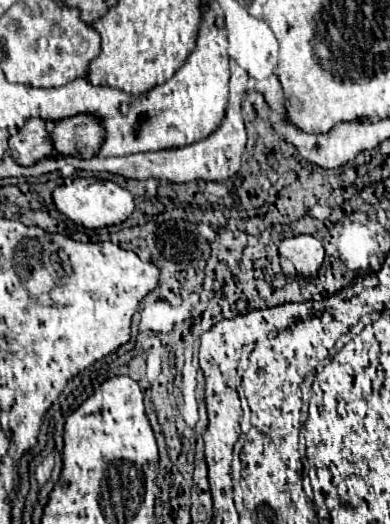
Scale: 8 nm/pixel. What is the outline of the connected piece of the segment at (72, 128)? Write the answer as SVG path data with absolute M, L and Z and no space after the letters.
M74 115L54 125L52 143L60 155L90 159L100 151L104 129L94 115Z

